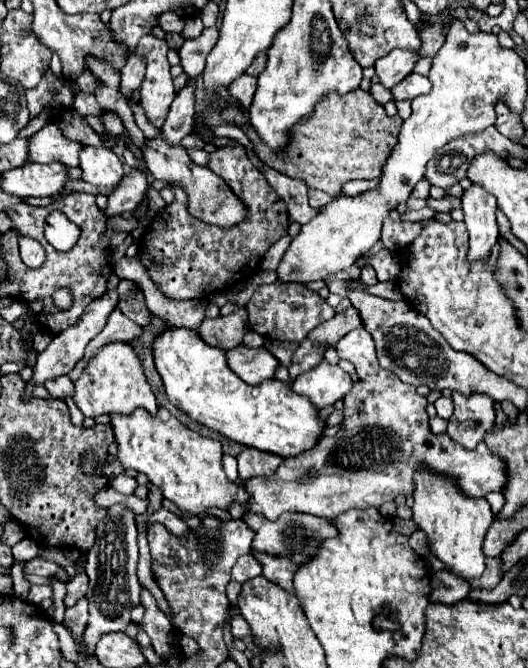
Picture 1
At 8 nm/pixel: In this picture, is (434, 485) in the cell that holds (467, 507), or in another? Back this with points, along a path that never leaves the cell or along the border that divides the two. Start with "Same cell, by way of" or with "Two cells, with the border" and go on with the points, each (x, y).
Same cell, by way of (451, 492)

